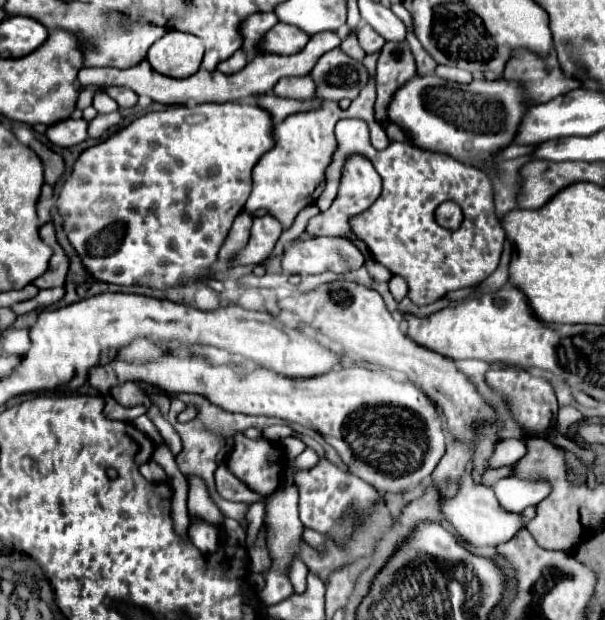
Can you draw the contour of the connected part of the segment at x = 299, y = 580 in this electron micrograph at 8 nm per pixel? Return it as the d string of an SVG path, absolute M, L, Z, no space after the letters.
M294 560L292 566L290 566L290 581L298 594L304 594L306 592L306 574L308 574L308 568L302 560Z

